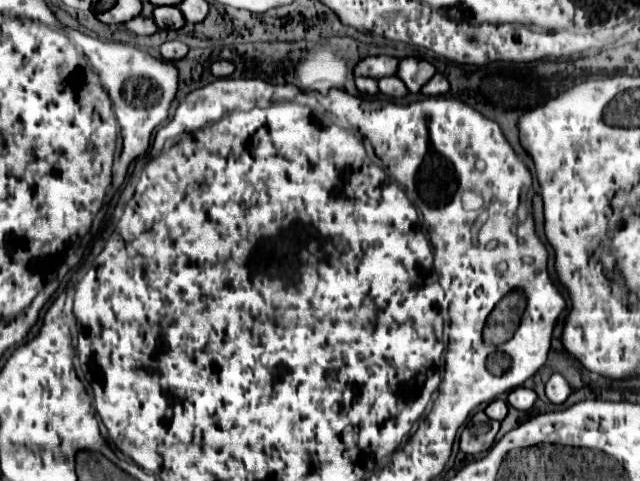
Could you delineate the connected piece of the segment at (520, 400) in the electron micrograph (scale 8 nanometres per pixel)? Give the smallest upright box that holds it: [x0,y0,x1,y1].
[508,387,536,411]

